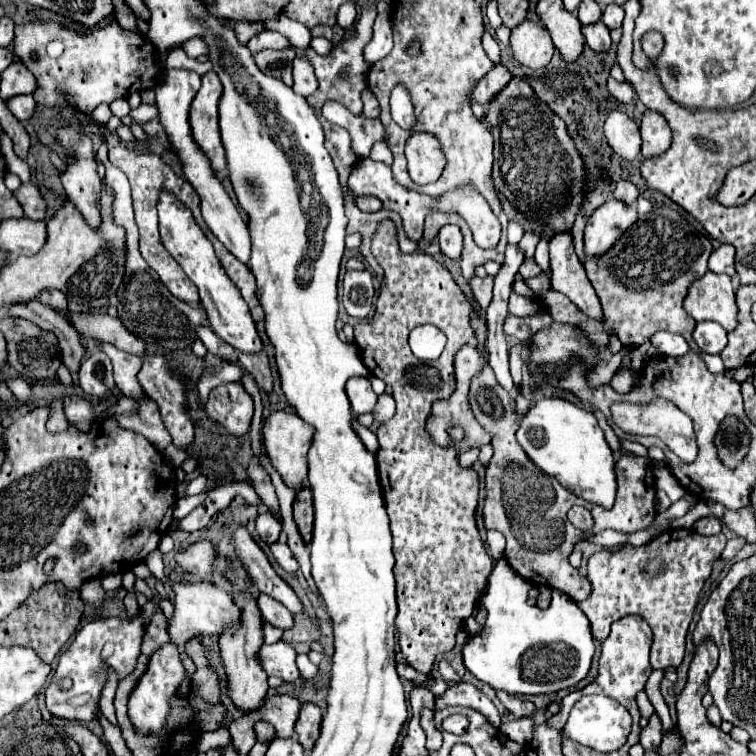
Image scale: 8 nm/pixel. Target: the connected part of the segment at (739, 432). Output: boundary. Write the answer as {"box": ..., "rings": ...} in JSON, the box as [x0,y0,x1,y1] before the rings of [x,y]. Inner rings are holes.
{"box":[714,416,750,470],"rings":[[[726,416],[714,438],[714,444],[718,448],[720,462],[734,470],[748,454],[750,432],[736,416]]]}

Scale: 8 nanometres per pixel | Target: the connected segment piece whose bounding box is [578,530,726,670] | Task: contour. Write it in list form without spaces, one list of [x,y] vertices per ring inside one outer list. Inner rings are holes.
[[[680,530],[680,538],[672,538],[670,532],[662,532],[650,544],[640,548],[624,546],[618,552],[596,552],[588,560],[588,578],[594,590],[588,600],[578,602],[590,620],[594,640],[604,642],[614,620],[628,614],[640,614],[654,632],[650,650],[652,668],[678,668],[684,658],[686,634],[698,604],[698,596],[724,546],[726,536],[722,532],[716,536],[700,536],[694,530]],[[650,562],[656,564],[650,568]]]

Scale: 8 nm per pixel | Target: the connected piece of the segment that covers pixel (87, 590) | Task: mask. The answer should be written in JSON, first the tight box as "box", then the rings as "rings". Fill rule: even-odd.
{"box":[80,578,106,608],"rings":[[[100,578],[84,582],[84,586],[80,588],[80,596],[84,598],[84,602],[92,604],[94,608],[102,608],[106,594],[104,594],[104,590],[102,590],[102,586],[100,586]]]}

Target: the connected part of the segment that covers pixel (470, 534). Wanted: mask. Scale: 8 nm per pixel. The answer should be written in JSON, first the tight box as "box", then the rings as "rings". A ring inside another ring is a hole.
{"box":[354,218,494,674],"rings":[[[384,218],[378,224],[378,230],[372,236],[372,254],[386,272],[386,280],[380,288],[376,316],[366,324],[354,326],[354,338],[362,350],[366,366],[372,376],[382,378],[392,386],[392,396],[396,400],[396,414],[392,420],[384,422],[378,430],[378,452],[376,464],[380,472],[380,486],[384,492],[386,510],[390,516],[390,528],[394,536],[394,556],[396,556],[396,596],[398,596],[398,616],[396,628],[400,634],[400,650],[406,656],[408,664],[422,674],[430,674],[434,668],[436,654],[450,652],[456,644],[456,634],[462,628],[464,620],[472,616],[476,602],[486,590],[488,576],[494,568],[492,558],[486,552],[486,546],[476,528],[476,506],[478,506],[478,474],[474,468],[464,468],[458,462],[458,452],[454,448],[440,448],[432,442],[426,432],[426,420],[432,412],[432,402],[448,398],[454,392],[454,356],[456,352],[474,338],[474,328],[470,326],[472,304],[454,282],[450,272],[432,256],[422,252],[402,254],[396,236],[396,224]],[[420,324],[434,324],[446,336],[448,344],[442,356],[434,362],[418,360],[410,346],[408,334]]]}

